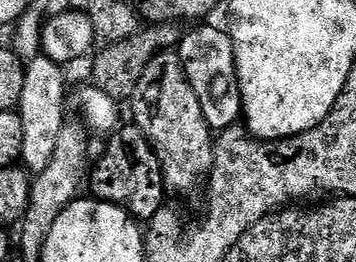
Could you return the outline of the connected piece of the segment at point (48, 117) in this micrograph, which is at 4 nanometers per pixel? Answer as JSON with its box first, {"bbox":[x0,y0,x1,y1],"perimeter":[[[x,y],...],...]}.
{"bbox":[19,55,67,175],"perimeter":[[[38,55],[26,66],[24,91],[19,104],[20,113],[24,117],[24,143],[21,159],[24,166],[35,175],[47,168],[61,142],[61,133],[67,123],[65,121],[67,79],[64,71],[66,70],[62,64],[44,55]]]}

